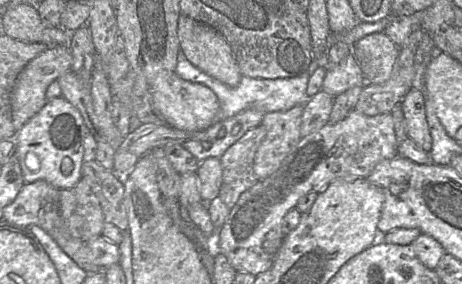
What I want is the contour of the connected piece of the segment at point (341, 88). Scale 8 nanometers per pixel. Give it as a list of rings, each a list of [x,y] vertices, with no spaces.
[[[353,52],[333,67],[327,67],[322,90],[336,97],[345,91],[367,84]]]

